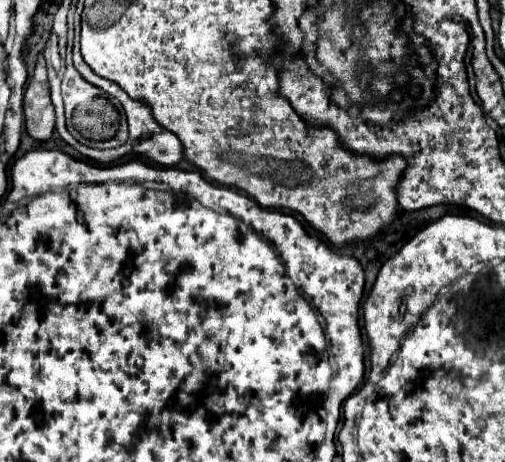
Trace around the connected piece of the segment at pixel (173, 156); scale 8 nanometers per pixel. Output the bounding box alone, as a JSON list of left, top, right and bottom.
[56,108,184,166]

